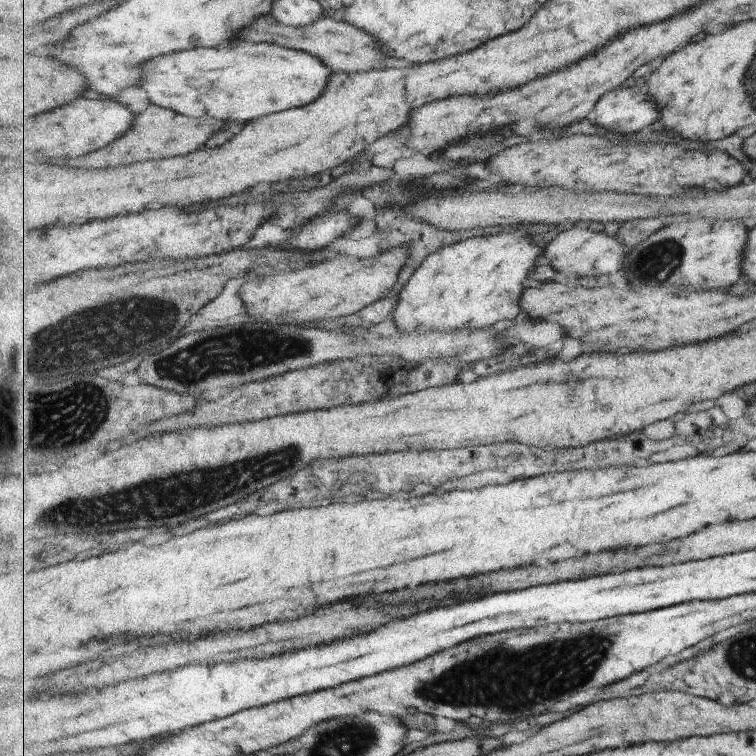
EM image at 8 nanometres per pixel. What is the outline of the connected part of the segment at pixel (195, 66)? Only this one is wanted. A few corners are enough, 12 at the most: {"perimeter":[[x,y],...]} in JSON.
{"perimeter":[[237,40],[145,62],[148,101],[251,122],[317,100],[315,56]]}

